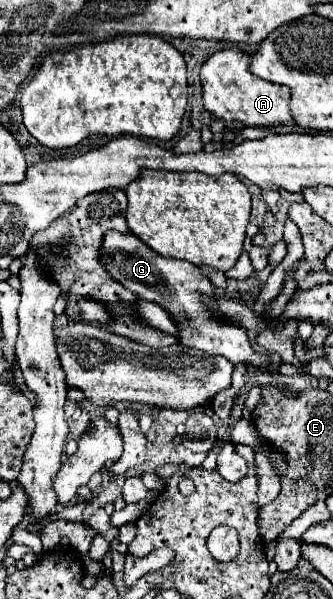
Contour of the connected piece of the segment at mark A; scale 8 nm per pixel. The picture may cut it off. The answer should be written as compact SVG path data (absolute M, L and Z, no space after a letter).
M220 50L212 54L200 72L202 78L202 90L204 90L204 108L214 114L216 118L224 122L242 122L244 126L256 126L256 128L274 128L280 124L288 124L290 110L290 90L288 86L270 84L258 76L254 76L250 70L250 56L240 50Z

